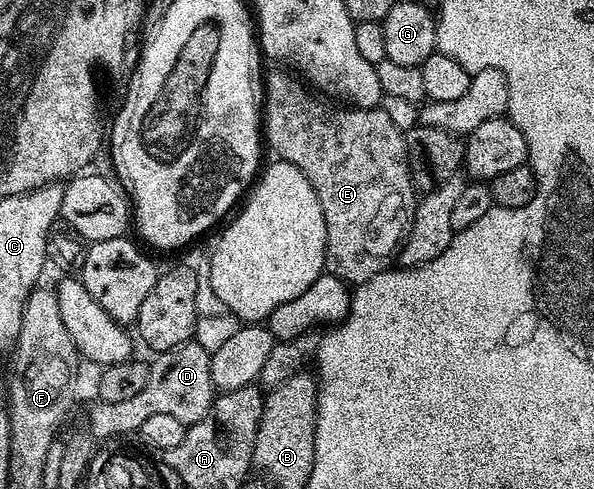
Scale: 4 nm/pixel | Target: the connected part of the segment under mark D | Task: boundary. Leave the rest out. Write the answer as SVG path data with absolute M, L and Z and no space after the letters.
M194 340L167 348L156 355L157 359L149 362L147 385L143 392L131 396L131 400L118 402L94 401L89 410L88 429L94 438L104 440L116 434L129 434L140 431L143 420L151 416L175 416L175 420L192 424L203 420L211 408L215 397L215 387L211 380L211 354Z

